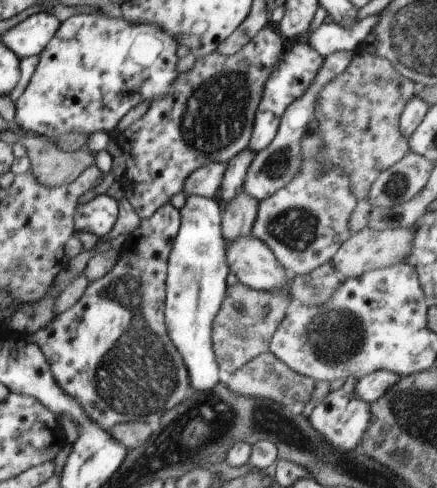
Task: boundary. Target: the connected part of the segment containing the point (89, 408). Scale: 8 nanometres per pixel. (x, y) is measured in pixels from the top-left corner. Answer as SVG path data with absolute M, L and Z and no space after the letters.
M171 203L164 204L153 216L140 220L139 226L120 247L117 264L103 278L88 280L89 284L75 306L57 314L45 328L24 334L27 340L42 345L63 392L79 400L85 414L108 433L119 423L160 422L166 410L183 402L191 393L185 362L167 334L164 319L168 260L180 222L180 210Z

